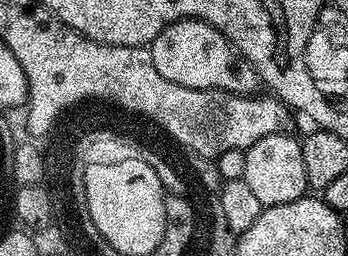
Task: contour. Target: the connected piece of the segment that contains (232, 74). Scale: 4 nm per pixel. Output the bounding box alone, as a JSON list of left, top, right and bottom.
[150,20,262,96]

